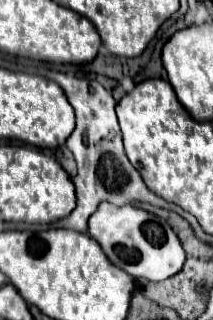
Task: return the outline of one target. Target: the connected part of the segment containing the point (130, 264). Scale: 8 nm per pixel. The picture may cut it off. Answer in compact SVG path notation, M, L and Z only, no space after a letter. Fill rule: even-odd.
M102 202L88 220L88 234L102 246L110 262L132 278L146 278L160 282L174 276L184 264L184 250L178 236L172 232L168 222L134 206L114 206Z

